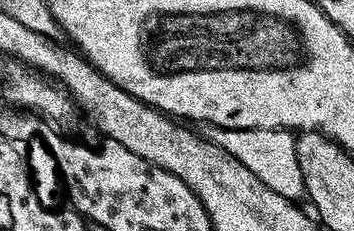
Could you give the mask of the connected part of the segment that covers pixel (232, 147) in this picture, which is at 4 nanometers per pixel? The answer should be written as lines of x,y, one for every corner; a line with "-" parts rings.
199,122
195,126
196,133
208,142
214,142
220,150
225,150
243,168
251,168
271,192
279,192
279,196
301,200
306,197
303,184
303,172
297,159
297,139
288,130
232,130
222,126
212,126
210,122

